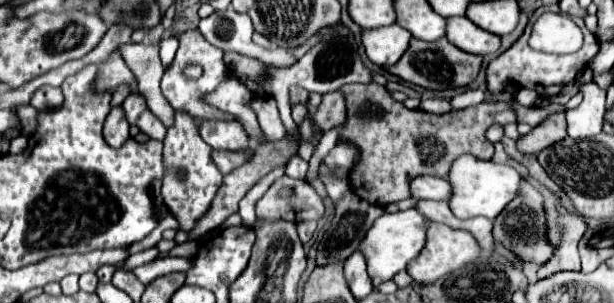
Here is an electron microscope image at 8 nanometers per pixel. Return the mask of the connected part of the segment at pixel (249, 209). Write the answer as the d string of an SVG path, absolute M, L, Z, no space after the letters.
M285 167L275 169L273 173L269 173L267 177L263 177L263 179L261 179L261 181L259 181L259 183L239 201L239 215L243 217L245 225L251 227L251 223L255 221L255 203L265 195L265 191L269 189L269 185L271 185L275 179L283 177L283 173L285 173Z

